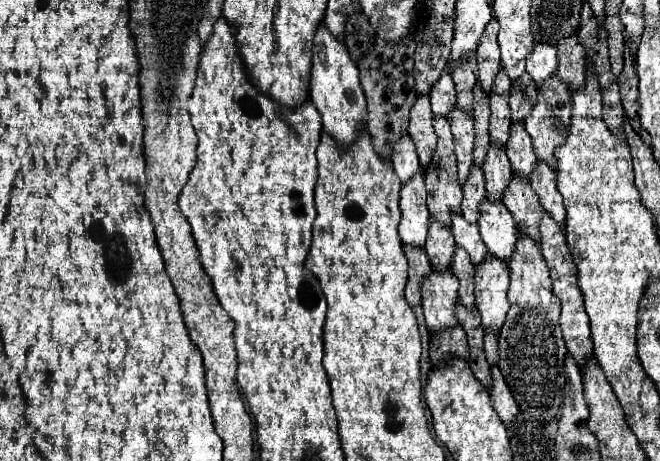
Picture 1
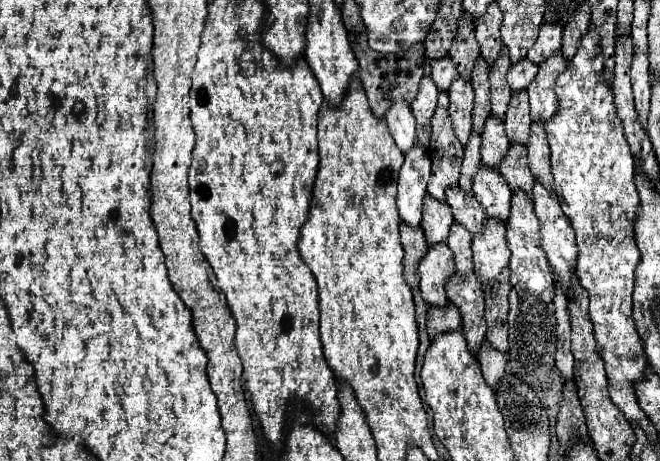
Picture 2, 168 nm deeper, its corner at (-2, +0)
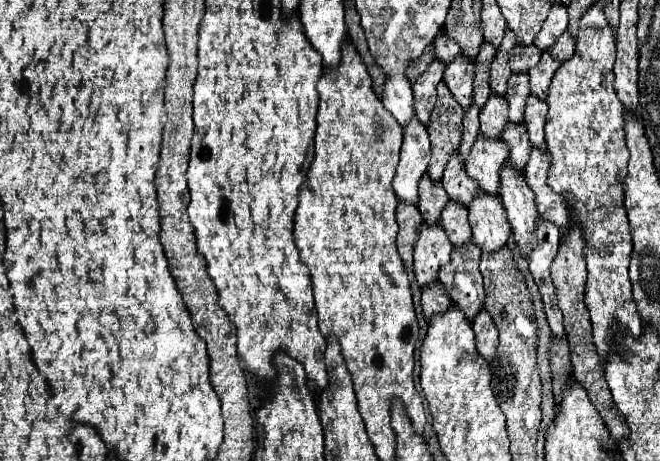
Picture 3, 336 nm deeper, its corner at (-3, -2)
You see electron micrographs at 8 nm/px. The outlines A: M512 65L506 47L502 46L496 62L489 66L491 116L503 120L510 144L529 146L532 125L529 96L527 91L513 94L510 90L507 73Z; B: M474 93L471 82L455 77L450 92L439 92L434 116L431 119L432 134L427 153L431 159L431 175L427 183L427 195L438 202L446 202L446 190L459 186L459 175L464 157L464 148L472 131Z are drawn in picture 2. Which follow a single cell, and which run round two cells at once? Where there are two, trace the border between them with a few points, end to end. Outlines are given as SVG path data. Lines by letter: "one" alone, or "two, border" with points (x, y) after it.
A: two, border (512, 93), (505, 111), (505, 117), (502, 119)
B: two, border (448, 94), (447, 112), (453, 132), (463, 148)

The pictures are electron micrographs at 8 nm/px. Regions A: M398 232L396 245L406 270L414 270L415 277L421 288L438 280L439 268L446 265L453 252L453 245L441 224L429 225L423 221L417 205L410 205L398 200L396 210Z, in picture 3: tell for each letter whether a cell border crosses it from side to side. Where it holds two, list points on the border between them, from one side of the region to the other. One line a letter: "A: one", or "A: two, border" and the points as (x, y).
A: two, border (423, 221), (416, 229), (417, 235), (412, 252), (412, 267), (414, 269)

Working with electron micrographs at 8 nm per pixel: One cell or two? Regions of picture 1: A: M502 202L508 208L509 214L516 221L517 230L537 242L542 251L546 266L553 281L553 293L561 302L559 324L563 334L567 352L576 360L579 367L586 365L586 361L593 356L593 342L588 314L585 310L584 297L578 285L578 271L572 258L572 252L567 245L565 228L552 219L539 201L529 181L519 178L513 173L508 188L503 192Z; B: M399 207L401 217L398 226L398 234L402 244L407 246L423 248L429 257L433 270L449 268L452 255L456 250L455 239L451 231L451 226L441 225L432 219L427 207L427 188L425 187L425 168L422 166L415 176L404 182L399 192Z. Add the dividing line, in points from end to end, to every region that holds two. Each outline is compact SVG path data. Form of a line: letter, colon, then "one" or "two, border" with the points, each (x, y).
A: two, border (544, 211), (538, 226), (538, 242)
B: two, border (431, 218), (427, 223), (427, 236), (423, 248)

